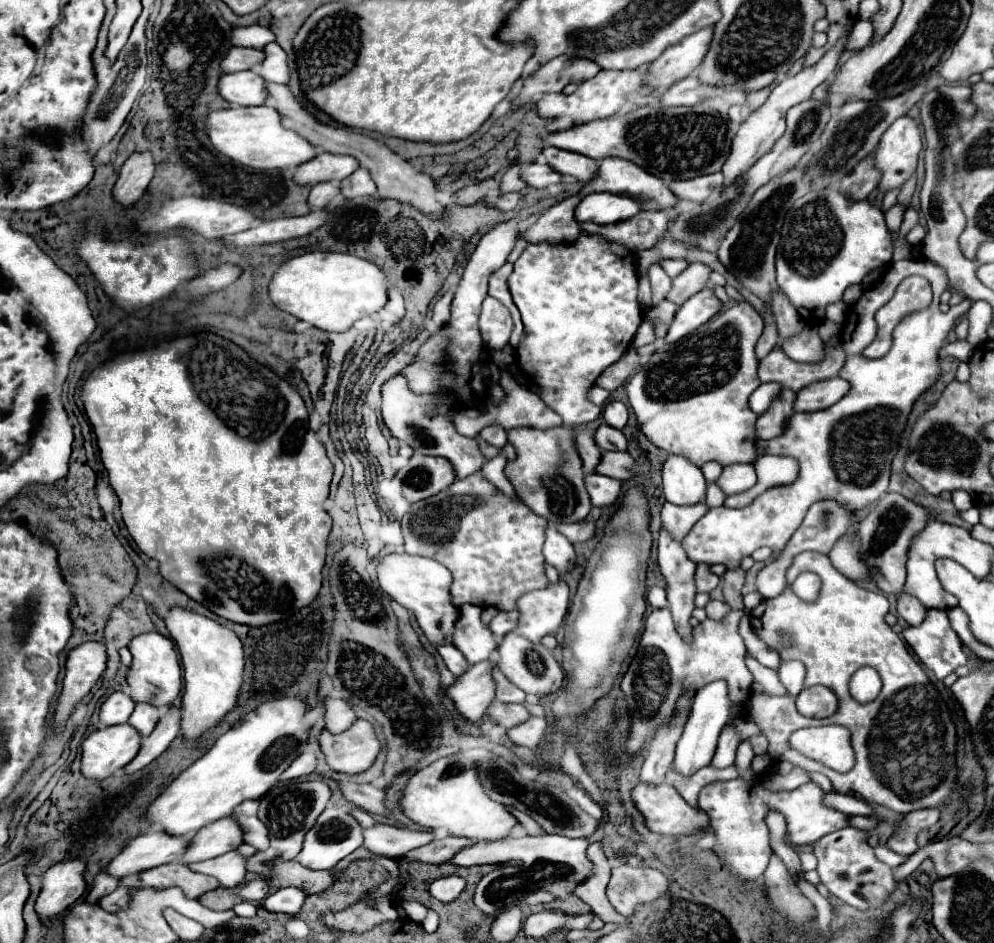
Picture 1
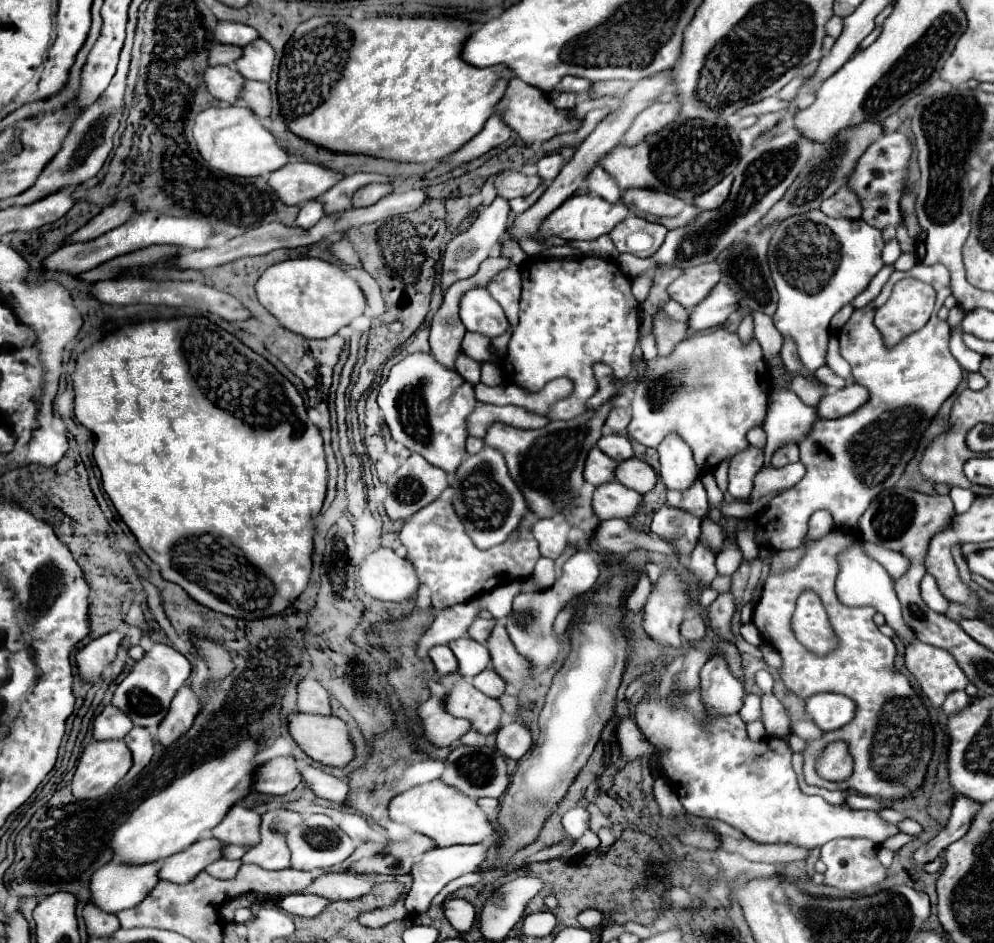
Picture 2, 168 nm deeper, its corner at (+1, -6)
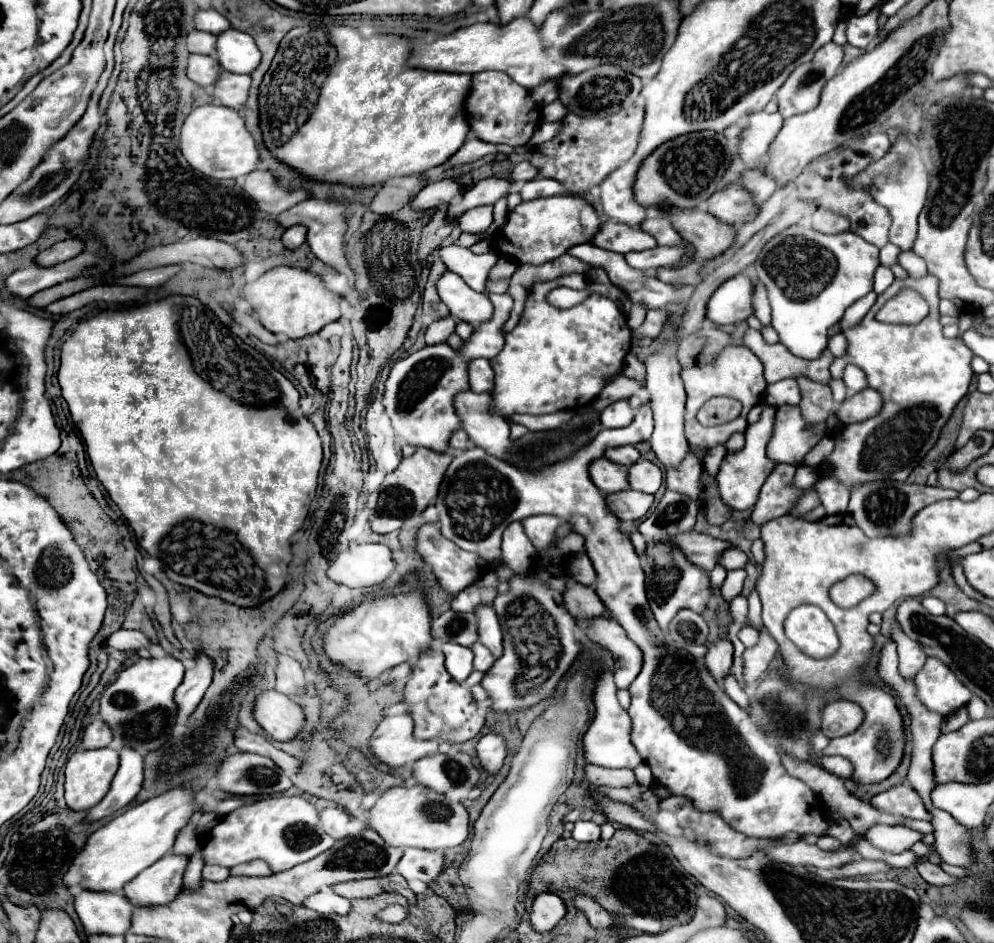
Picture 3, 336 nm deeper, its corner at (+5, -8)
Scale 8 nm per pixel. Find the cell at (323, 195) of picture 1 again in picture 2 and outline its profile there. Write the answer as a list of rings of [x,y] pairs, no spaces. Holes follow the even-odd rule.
[[[311,199],[311,201],[307,201],[307,203],[301,207],[299,217],[295,219],[295,225],[309,229],[309,227],[313,227],[313,225],[315,225],[315,223],[317,223],[317,221],[323,217],[323,215],[325,215],[323,203],[321,203],[321,201]]]

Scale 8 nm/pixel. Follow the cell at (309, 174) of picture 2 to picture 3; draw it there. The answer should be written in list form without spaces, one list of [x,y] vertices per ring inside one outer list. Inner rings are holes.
[[[253,171],[245,177],[243,191],[253,199],[257,209],[277,215],[283,213],[285,209],[297,205],[299,201],[307,199],[305,191],[287,191],[277,185],[275,177],[267,171]]]

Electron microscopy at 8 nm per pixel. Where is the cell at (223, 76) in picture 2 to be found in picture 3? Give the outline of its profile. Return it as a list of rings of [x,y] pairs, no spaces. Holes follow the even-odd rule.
[[[189,55],[187,61],[187,77],[191,81],[195,81],[201,87],[209,87],[213,85],[213,81],[217,81],[217,73],[219,73],[219,65],[213,57],[209,55]]]

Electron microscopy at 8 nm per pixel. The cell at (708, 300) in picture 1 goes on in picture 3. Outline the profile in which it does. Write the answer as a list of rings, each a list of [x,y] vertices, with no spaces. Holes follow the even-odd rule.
[[[743,273],[725,281],[707,305],[707,319],[717,325],[737,325],[749,315],[753,315],[753,281]]]

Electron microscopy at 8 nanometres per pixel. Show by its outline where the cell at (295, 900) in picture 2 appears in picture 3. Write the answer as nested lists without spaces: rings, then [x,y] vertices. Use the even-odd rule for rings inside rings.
[[[331,889],[327,891],[319,891],[313,897],[305,899],[305,907],[319,911],[319,913],[339,913],[345,915],[351,911],[351,901],[345,897],[339,897],[337,893],[333,893]]]

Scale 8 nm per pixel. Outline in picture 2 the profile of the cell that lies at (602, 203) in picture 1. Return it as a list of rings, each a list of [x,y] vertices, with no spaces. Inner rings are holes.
[[[575,195],[575,197],[569,197],[561,205],[561,209],[553,211],[553,215],[549,219],[545,219],[545,223],[541,225],[541,231],[533,239],[553,235],[553,237],[559,237],[565,241],[593,241],[593,239],[613,231],[615,225],[619,225],[621,221],[627,219],[627,213],[629,213],[629,209],[623,203],[609,203],[597,195]]]

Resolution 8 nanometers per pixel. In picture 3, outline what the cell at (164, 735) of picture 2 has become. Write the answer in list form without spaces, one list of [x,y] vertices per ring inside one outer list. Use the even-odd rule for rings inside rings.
[[[199,653],[195,667],[185,671],[185,679],[175,693],[175,701],[179,705],[177,713],[179,721],[187,719],[201,703],[207,687],[211,685],[211,677],[213,677],[213,659],[205,653]]]

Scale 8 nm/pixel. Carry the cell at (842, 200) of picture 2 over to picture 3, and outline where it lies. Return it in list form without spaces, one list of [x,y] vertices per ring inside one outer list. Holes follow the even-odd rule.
[[[817,209],[811,215],[811,227],[815,231],[827,233],[827,235],[837,235],[841,231],[849,229],[849,221],[845,221],[843,217],[835,217],[833,213],[829,213],[827,209]]]

